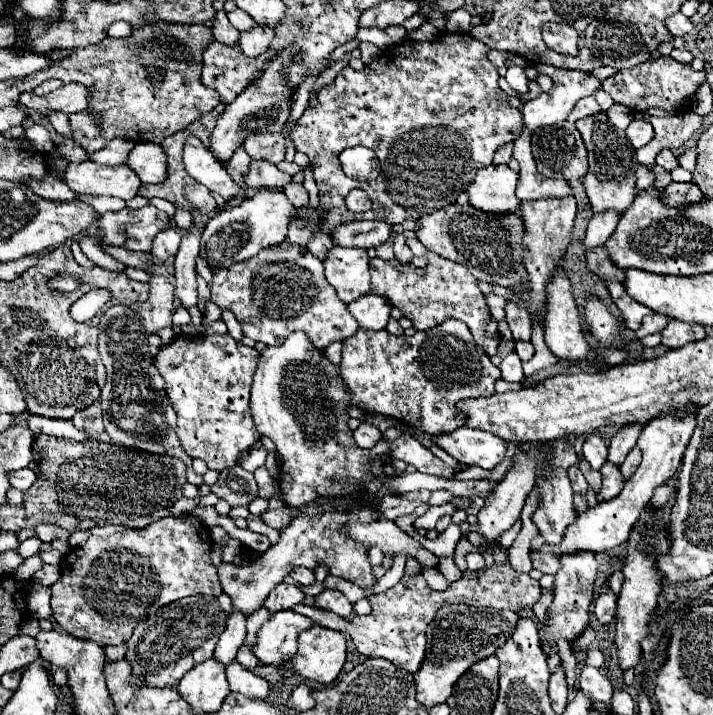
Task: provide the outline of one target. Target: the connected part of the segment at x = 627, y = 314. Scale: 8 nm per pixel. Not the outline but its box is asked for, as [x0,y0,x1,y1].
[606,281,654,329]

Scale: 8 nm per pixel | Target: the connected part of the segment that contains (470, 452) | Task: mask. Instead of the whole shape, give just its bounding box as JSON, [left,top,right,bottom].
[438,427,508,469]

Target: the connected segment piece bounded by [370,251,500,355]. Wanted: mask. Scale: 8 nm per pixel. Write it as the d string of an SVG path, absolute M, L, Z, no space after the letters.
M426 251L426 267L414 267L412 263L400 263L396 259L384 261L384 259L370 259L370 275L372 285L370 293L376 293L380 297L386 297L394 307L398 307L404 317L408 317L414 325L414 329L430 329L440 325L444 319L452 317L458 321L464 321L476 341L476 345L486 351L488 355L496 355L500 333L498 323L490 315L490 309L486 305L486 295L480 291L476 279L464 265L458 265L454 261L446 261L438 253Z

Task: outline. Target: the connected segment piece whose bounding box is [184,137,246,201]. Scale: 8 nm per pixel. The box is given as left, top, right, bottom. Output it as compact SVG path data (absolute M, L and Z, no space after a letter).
M190 137L184 145L184 167L188 173L210 191L216 191L224 197L224 201L232 201L236 197L246 197L246 189L236 185L228 171L212 157L212 153L200 145L196 137Z

